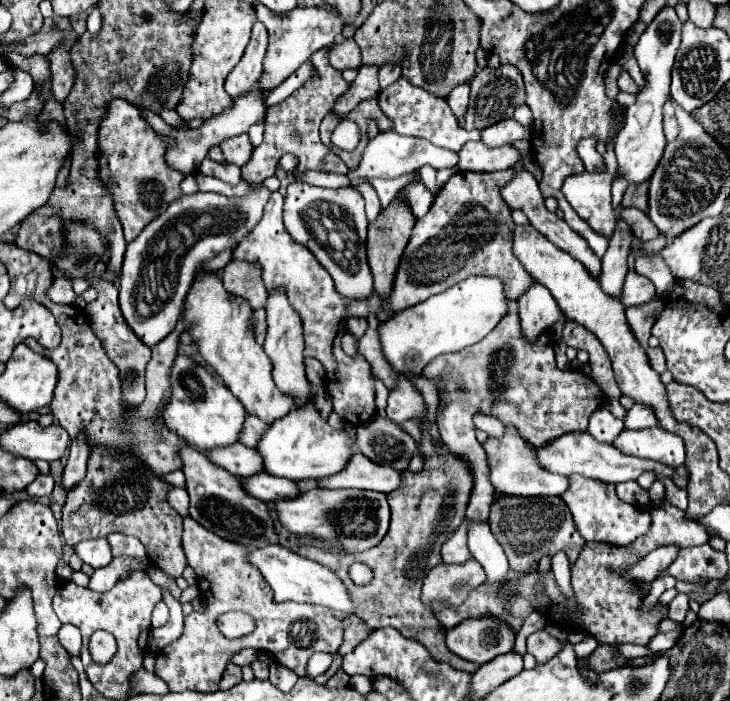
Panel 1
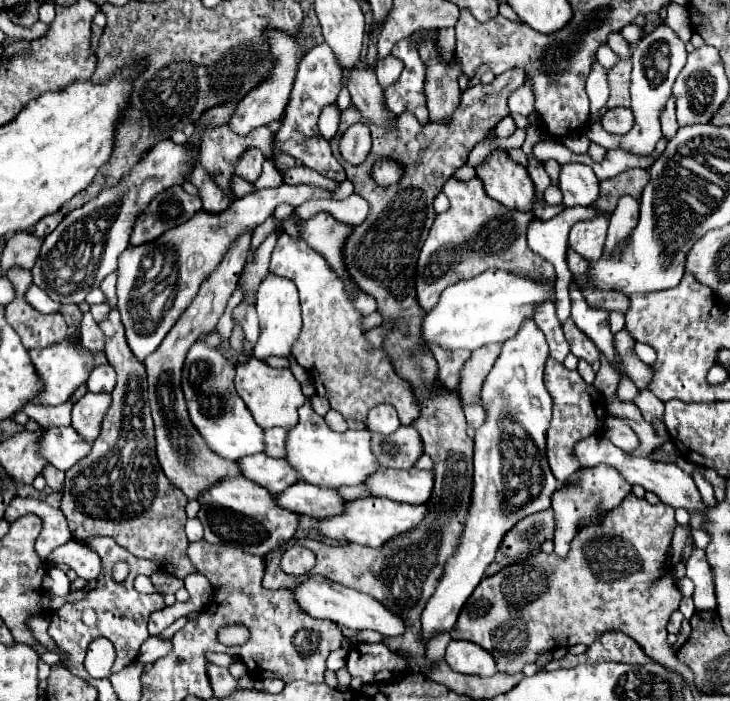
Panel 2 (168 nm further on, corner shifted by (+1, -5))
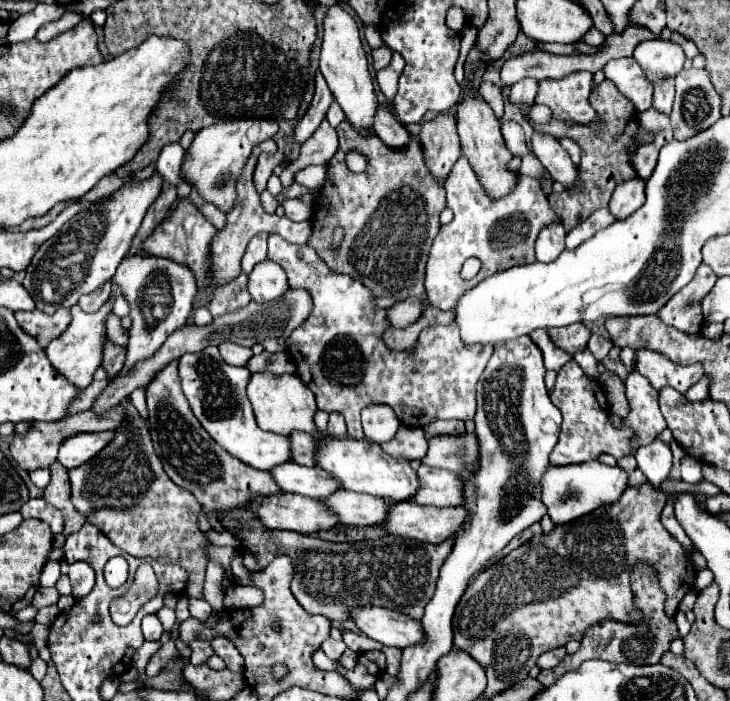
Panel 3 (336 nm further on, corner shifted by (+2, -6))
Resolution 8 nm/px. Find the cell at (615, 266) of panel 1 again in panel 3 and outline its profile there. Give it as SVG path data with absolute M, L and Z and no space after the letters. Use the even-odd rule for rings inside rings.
M634 177L634 179L622 181L614 189L610 199L610 213L616 219L626 219L642 205L644 205L644 179Z

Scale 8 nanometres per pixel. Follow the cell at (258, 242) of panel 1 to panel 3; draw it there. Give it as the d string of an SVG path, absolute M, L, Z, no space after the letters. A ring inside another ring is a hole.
M280 235L268 237L268 259L282 265L282 269L288 275L290 287L302 287L312 295L314 309L306 319L306 323L292 331L292 335L286 341L286 351L296 363L300 379L314 391L318 409L326 413L332 411L342 413L346 419L348 435L352 439L362 439L360 411L368 403L388 403L394 409L400 423L408 427L424 427L426 423L436 419L462 419L462 421L474 419L474 411L477 408L476 386L478 377L482 375L492 355L490 343L468 345L460 339L458 325L450 323L450 325L432 325L422 329L418 341L410 349L404 351L388 349L382 335L390 327L390 321L386 317L386 309L376 305L376 297L368 287L362 287L362 283L350 279L348 275L332 273L326 265L322 265L322 259L314 255L312 247L292 245L284 241Z

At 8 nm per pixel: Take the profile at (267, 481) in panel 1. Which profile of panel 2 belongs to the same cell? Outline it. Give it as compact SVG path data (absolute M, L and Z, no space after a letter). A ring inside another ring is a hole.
M307 482L287 486L283 492L273 494L273 500L285 510L307 514L311 518L327 518L327 514L335 514L335 510L339 510L339 502L343 502L335 490L315 488Z

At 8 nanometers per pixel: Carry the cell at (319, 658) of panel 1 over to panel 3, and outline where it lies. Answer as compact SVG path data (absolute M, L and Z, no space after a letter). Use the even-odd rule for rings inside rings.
M326 639L326 643L322 643L322 649L324 649L324 653L330 657L330 659L340 659L340 655L344 653L344 649L346 649L346 645L344 645L344 641L336 641L336 639Z

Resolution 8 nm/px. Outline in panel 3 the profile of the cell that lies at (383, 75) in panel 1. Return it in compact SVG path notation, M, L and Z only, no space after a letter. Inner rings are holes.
M382 45L378 49L372 49L372 61L374 61L374 69L376 71L388 67L390 65L390 59L392 59L392 49L388 45Z

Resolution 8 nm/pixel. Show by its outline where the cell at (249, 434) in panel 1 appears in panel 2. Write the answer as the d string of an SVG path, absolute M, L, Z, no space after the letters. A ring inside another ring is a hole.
M267 428L265 430L265 454L271 458L283 458L283 438L287 430Z

